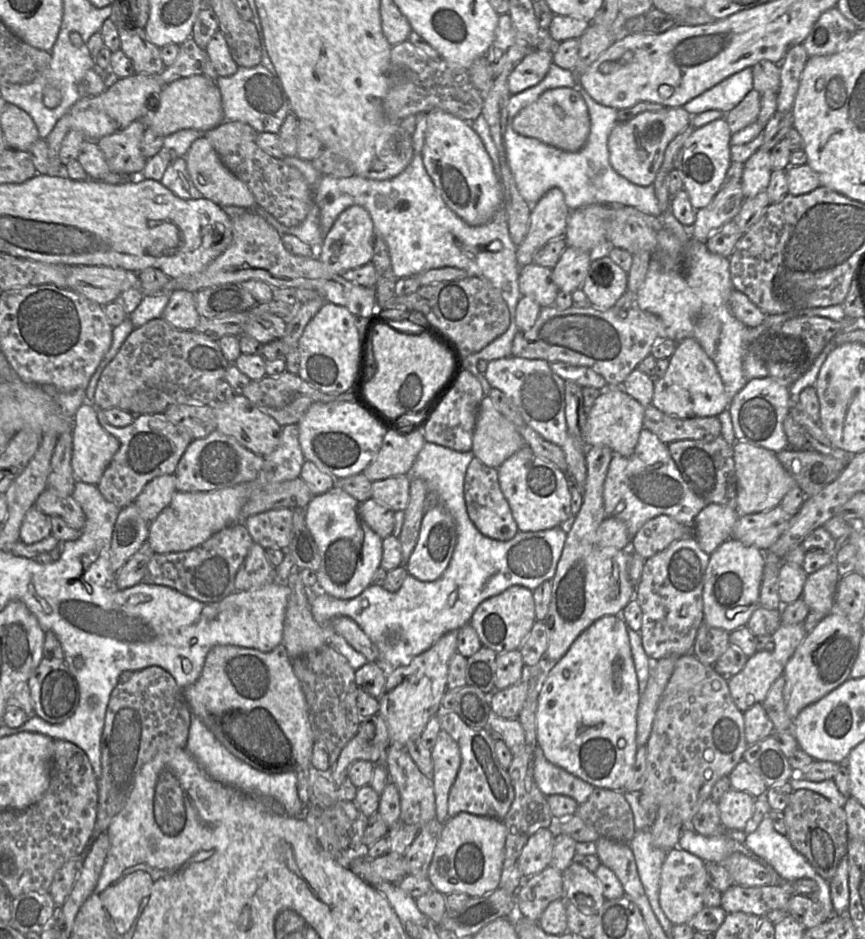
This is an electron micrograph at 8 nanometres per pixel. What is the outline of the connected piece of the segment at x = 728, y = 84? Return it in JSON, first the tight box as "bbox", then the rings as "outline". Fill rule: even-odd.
{"bbox":[682,67,752,117],"outline":[[[747,67],[706,90],[682,107],[692,117],[708,110],[730,112],[752,89],[752,68]]]}

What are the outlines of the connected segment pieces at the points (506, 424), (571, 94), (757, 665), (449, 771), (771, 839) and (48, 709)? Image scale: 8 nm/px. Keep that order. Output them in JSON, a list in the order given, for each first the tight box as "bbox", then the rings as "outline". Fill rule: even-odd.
[{"bbox":[473,396,525,468],"outline":[[[484,396],[473,434],[474,456],[488,467],[498,468],[525,445],[519,429]]]},{"bbox":[512,87,590,152],"outline":[[[570,87],[548,89],[533,103],[521,109],[512,120],[519,134],[532,137],[555,148],[576,152],[586,144],[590,132],[589,110],[581,93]]]},{"bbox":[728,623,807,712],"outline":[[[803,623],[780,624],[772,634],[773,642],[765,650],[757,651],[749,657],[743,669],[728,680],[731,697],[739,710],[745,712],[754,704],[765,700],[772,684],[784,673],[786,664],[807,634]]]},{"bbox":[431,730,461,823],"outline":[[[440,730],[431,749],[434,774],[432,777],[436,819],[445,823],[448,817],[448,797],[461,765],[461,753],[457,742],[445,730]]]},{"bbox":[745,816,834,917],"outline":[[[765,816],[753,832],[747,833],[745,845],[751,851],[764,858],[784,881],[791,883],[800,878],[813,879],[817,884],[817,891],[809,896],[813,897],[820,904],[826,917],[834,915],[829,881],[822,878],[806,858],[792,846],[786,834],[780,834],[775,830],[769,816]]]},{"bbox":[27,657,79,724],"outline":[[[43,657],[27,685],[34,715],[51,724],[60,724],[74,714],[79,703],[79,687],[64,660]]]}]

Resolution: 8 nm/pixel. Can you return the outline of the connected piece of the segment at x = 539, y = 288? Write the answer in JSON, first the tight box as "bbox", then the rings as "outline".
{"bbox":[519,264,559,308],"outline":[[[536,264],[526,265],[519,270],[519,289],[542,308],[552,306],[559,292],[552,280],[552,269]]]}

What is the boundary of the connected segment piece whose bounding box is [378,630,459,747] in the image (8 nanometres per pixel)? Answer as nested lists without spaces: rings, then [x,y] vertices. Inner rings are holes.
[[[459,630],[447,632],[409,664],[387,669],[386,683],[379,697],[378,714],[387,725],[391,744],[404,747],[409,740],[420,738],[428,721],[442,710],[449,663],[457,652],[458,633]]]

